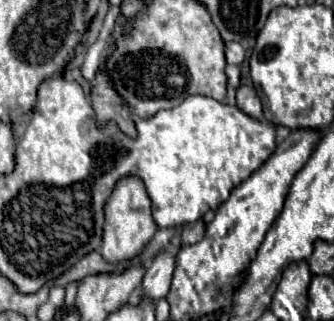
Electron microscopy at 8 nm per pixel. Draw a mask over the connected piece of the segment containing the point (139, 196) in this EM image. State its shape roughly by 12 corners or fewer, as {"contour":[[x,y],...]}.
{"contour":[[139,176],[117,180],[105,202],[101,254],[141,254],[155,234]]}

